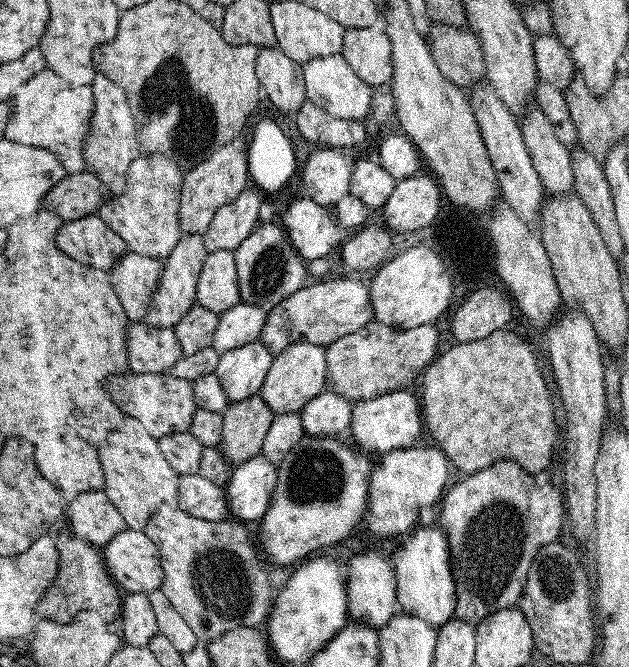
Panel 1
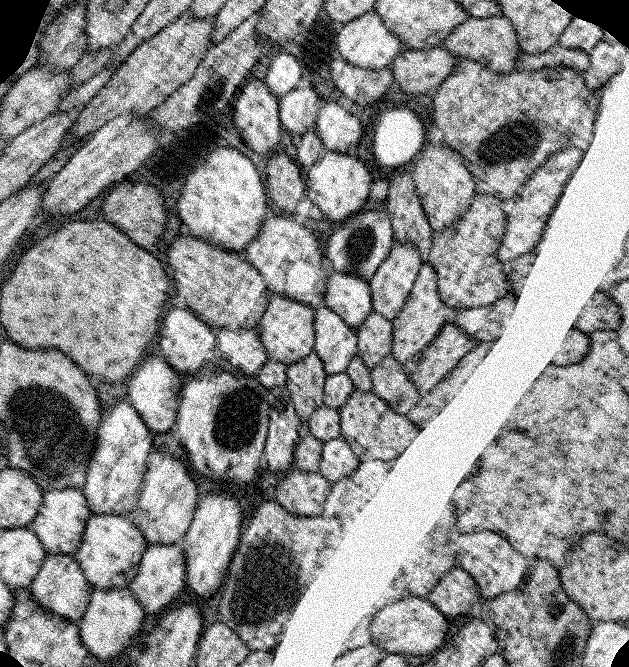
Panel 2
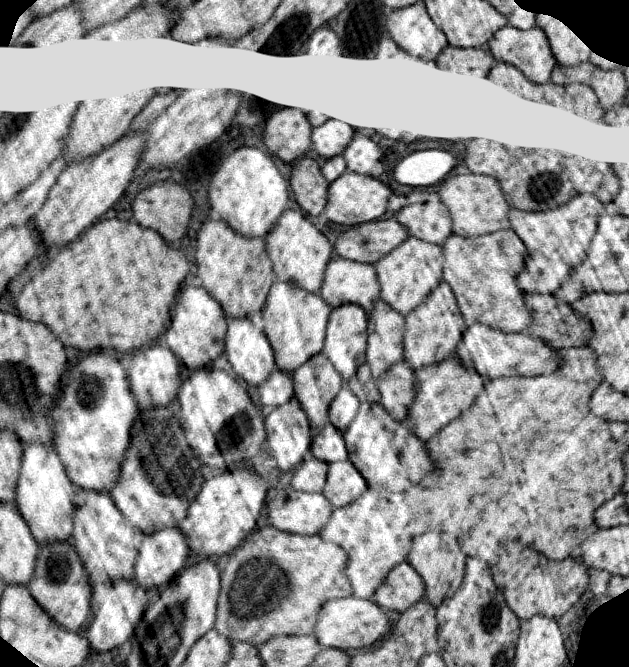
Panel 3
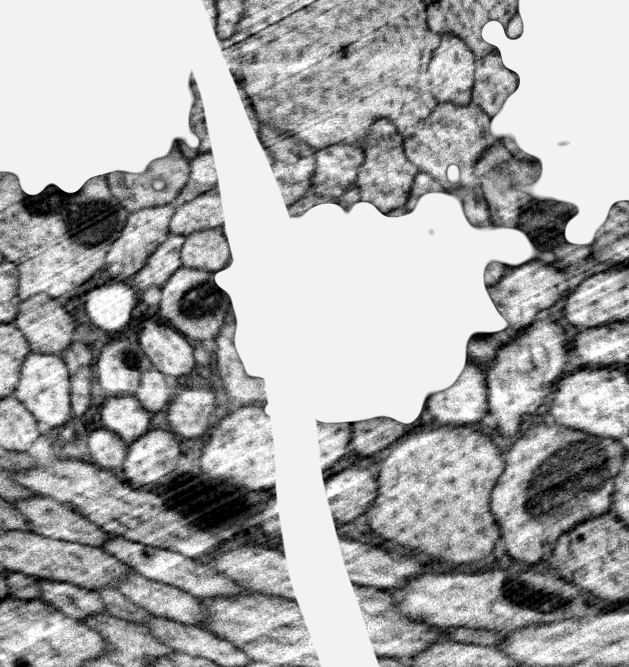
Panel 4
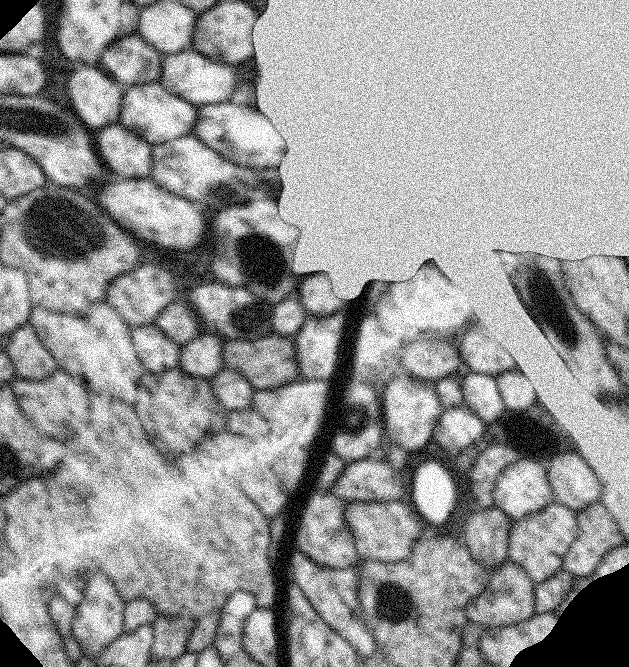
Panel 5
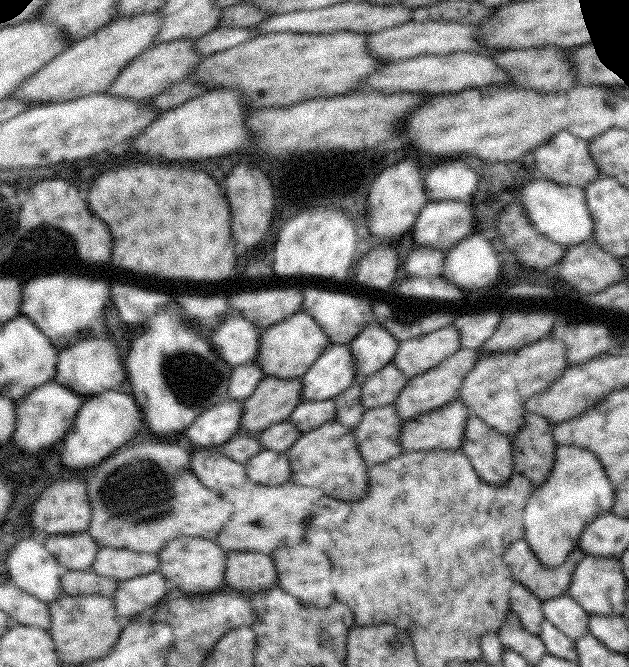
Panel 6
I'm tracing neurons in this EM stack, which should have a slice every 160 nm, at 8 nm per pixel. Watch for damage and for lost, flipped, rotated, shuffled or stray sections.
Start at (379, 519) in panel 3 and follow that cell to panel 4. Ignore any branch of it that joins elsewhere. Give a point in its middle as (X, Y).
(453, 143)

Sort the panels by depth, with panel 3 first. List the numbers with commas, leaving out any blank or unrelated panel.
3, 5, 2, 6, 1, 4

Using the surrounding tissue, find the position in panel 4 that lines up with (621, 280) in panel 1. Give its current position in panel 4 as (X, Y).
(252, 661)

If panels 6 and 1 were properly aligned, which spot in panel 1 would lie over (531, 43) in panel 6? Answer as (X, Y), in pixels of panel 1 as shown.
(479, 18)

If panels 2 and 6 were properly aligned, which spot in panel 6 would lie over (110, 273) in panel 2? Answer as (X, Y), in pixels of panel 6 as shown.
(202, 228)

